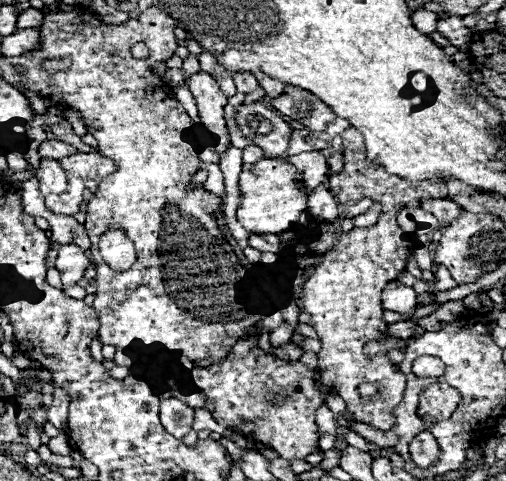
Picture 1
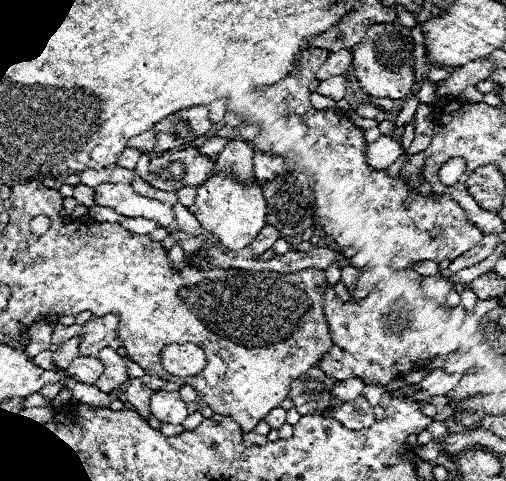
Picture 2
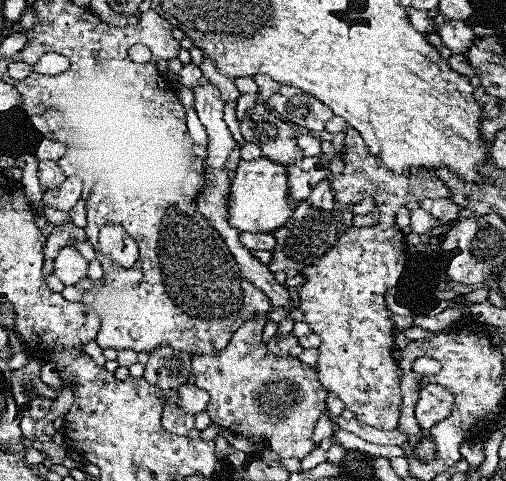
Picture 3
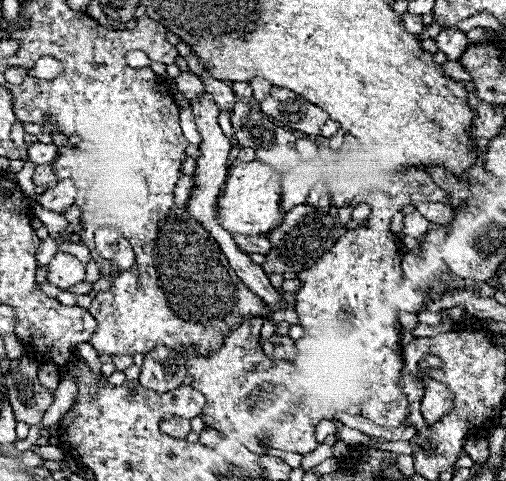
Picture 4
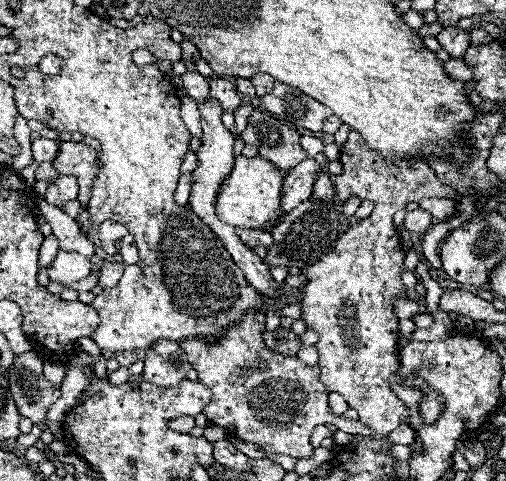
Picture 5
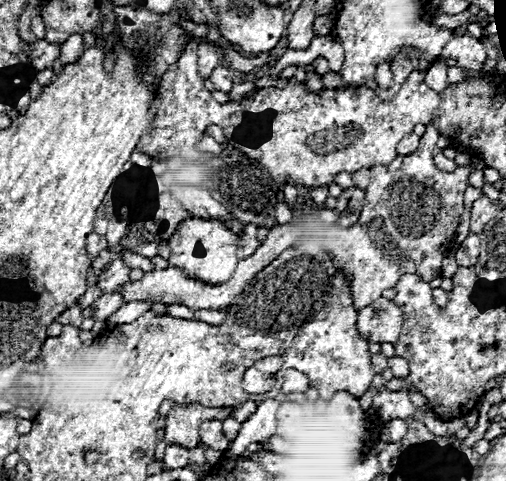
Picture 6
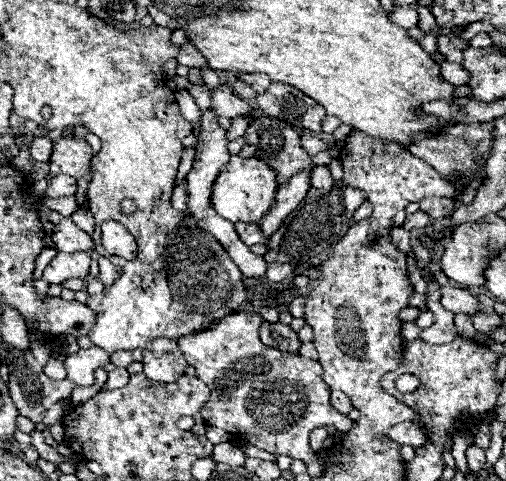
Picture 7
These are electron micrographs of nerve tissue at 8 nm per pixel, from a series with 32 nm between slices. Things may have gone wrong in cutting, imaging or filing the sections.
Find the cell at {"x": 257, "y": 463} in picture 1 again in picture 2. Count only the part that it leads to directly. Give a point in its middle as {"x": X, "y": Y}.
{"x": 438, "y": 381}

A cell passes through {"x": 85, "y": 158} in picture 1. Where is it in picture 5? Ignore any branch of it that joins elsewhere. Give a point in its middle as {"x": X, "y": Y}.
{"x": 74, "y": 159}

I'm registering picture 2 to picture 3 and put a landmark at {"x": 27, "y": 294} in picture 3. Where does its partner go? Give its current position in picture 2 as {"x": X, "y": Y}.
{"x": 166, "y": 459}

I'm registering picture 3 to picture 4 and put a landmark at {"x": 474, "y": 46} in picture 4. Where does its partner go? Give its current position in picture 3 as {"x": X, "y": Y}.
{"x": 478, "y": 42}

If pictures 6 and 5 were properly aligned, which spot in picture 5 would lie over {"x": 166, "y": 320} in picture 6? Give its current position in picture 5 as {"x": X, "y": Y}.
{"x": 179, "y": 148}

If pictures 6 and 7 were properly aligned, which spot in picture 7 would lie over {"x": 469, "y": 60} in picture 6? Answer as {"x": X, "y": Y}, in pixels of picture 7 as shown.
{"x": 419, "y": 468}

